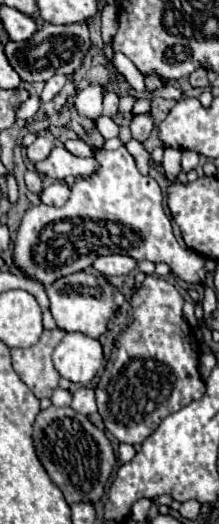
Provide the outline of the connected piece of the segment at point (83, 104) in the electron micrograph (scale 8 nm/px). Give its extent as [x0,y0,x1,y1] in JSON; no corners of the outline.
[75,84,103,118]

